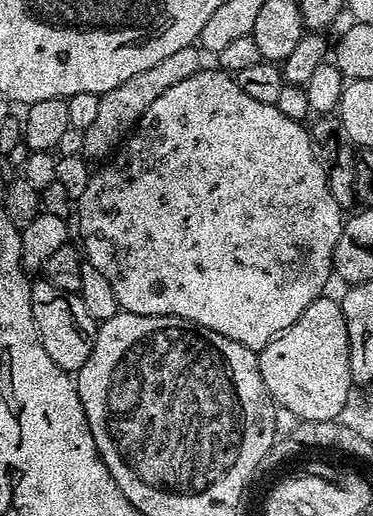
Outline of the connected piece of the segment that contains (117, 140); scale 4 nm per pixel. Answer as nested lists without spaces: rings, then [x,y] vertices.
[[[195,43],[188,47],[180,47],[180,51],[175,51],[173,55],[168,55],[168,59],[160,59],[156,67],[148,67],[148,71],[140,71],[140,75],[132,75],[125,83],[120,83],[120,87],[112,87],[112,91],[101,94],[100,108],[96,114],[96,120],[92,122],[92,127],[88,127],[82,134],[81,156],[87,159],[102,157],[106,159],[111,156],[126,140],[128,134],[138,124],[138,120],[168,91],[168,87],[176,87],[183,79],[192,79],[204,67],[204,50],[201,45]]]

